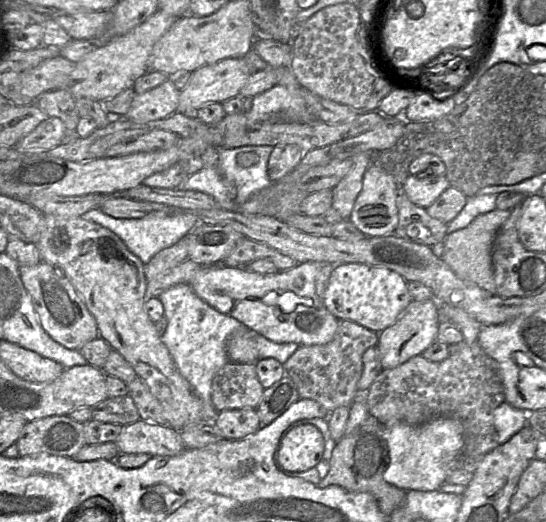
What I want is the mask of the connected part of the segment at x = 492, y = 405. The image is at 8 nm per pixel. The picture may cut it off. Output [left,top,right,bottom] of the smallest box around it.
[367,343,505,472]

